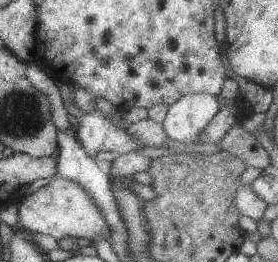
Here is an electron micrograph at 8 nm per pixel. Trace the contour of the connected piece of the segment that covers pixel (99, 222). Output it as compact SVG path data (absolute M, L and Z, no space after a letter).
M56 179L48 182L35 192L17 198L16 208L17 227L28 234L39 232L49 234L55 240L69 237L89 239L91 242L97 237L109 237L110 230L100 210L75 181Z

